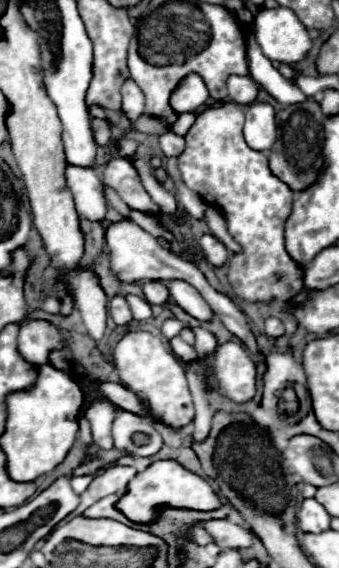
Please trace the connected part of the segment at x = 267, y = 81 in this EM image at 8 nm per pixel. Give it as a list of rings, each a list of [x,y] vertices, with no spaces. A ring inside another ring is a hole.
[[[246,35],[246,45],[248,45],[248,65],[250,65],[250,77],[260,83],[278,103],[282,105],[294,105],[306,101],[306,95],[288,79],[280,75],[280,71],[272,65],[270,59],[260,51],[254,35]]]

